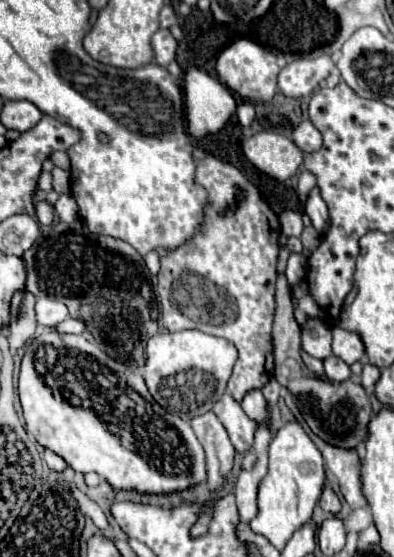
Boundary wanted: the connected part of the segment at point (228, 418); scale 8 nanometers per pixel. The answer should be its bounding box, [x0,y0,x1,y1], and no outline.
[214,393,258,453]

